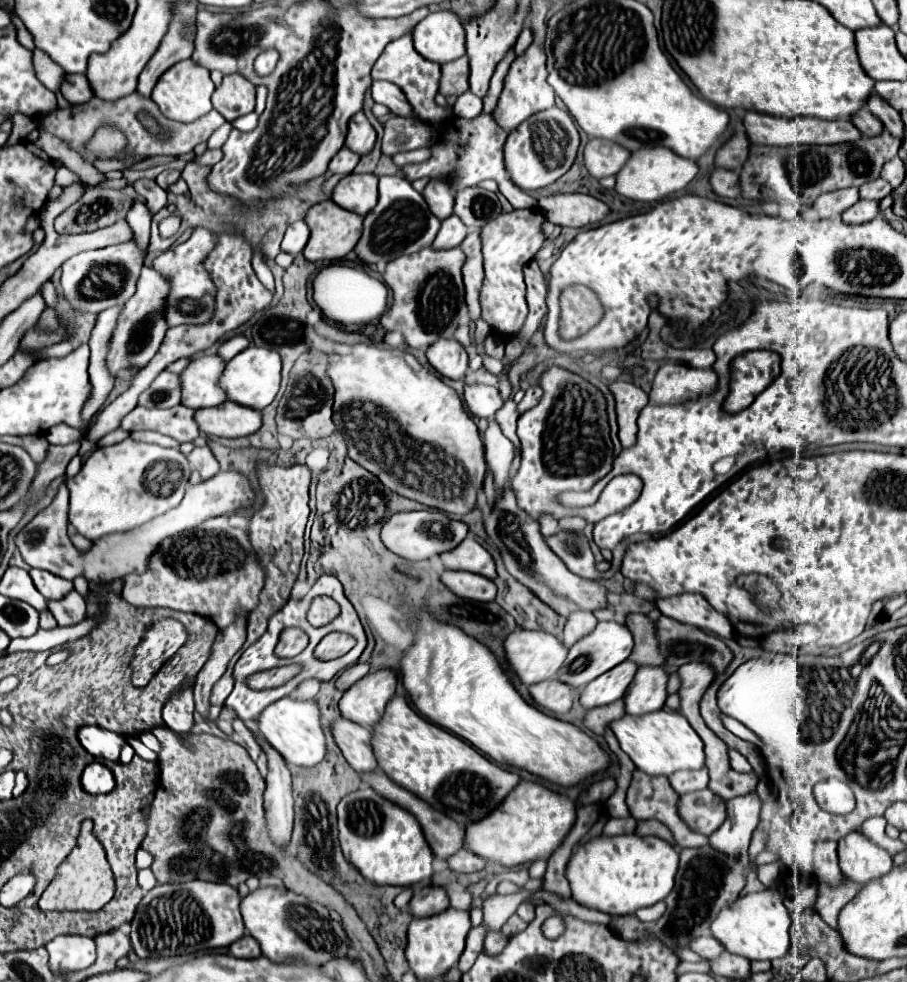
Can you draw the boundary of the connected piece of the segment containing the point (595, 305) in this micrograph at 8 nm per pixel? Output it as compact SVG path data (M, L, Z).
M570 286L560 296L562 316L560 334L564 338L576 338L586 332L586 322L594 324L594 310L602 310L594 292L586 286Z

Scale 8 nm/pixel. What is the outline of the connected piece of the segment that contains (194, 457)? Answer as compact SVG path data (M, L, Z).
M196 446L196 448L188 454L188 462L190 462L192 470L198 470L198 472L200 472L202 480L208 480L208 478L212 478L214 474L220 472L218 462L216 462L216 458L214 458L214 454L210 452L208 446L202 446L202 448Z

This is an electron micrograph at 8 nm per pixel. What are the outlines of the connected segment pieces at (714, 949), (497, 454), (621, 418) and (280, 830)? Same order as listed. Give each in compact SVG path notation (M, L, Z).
M714 936L696 938L694 944L690 944L690 948L692 948L696 954L700 954L702 958L706 958L706 960L714 960L714 958L718 958L718 956L726 950Z
M490 420L490 428L484 434L484 448L486 448L486 462L494 472L496 490L500 492L506 484L510 460L514 458L514 444L502 434L500 426L494 420Z
M616 380L610 384L610 390L616 398L616 414L618 414L618 426L620 426L620 442L622 448L630 448L636 444L636 418L640 410L648 404L648 394L642 392L635 384L627 381Z
M254 732L254 740L260 744L262 752L268 758L268 776L266 776L266 792L264 792L268 836L274 842L274 846L286 848L290 844L292 828L294 828L290 770L286 766L286 760L280 756L280 752L270 748L270 744L258 732Z

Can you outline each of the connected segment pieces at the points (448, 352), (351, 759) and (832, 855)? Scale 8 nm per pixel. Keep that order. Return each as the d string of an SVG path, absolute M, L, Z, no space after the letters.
M454 338L434 342L428 348L426 356L428 356L428 362L446 378L462 380L468 370L468 354L464 346Z
M340 718L334 722L332 734L334 740L338 740L338 748L342 750L344 758L356 772L368 774L378 770L378 762L370 744L372 732L368 728Z
M818 842L814 850L814 872L816 878L822 884L828 884L832 888L840 886L844 876L838 868L838 856L836 856L836 842Z

